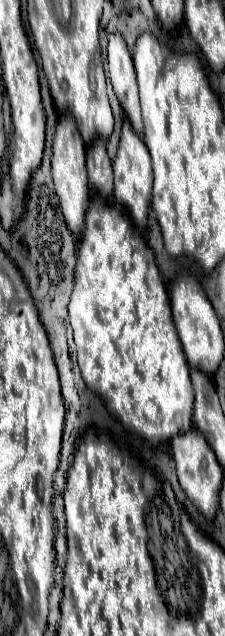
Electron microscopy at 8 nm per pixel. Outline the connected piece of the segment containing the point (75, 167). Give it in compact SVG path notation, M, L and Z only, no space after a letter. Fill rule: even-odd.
M62 116L58 126L56 126L56 134L54 134L54 144L52 144L52 182L54 182L54 192L58 198L58 206L64 214L66 226L70 228L70 232L74 232L74 236L80 236L84 230L84 214L86 214L86 206L90 200L90 186L88 186L88 176L86 176L86 150L84 150L84 142L78 134L78 128L72 120L72 116Z

